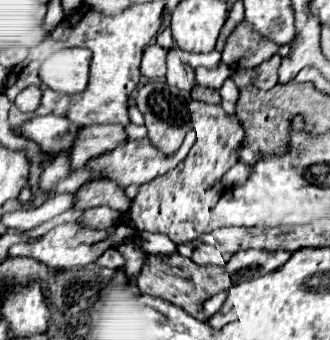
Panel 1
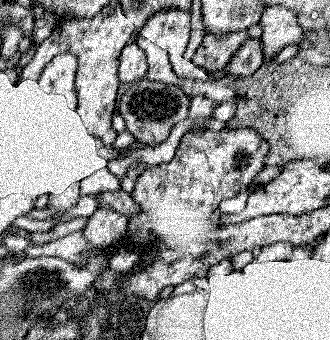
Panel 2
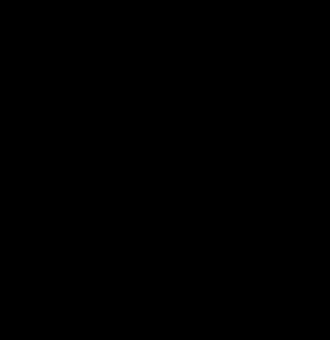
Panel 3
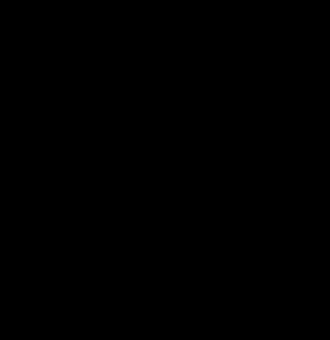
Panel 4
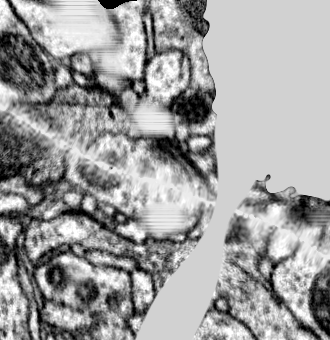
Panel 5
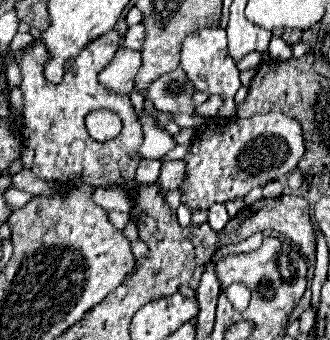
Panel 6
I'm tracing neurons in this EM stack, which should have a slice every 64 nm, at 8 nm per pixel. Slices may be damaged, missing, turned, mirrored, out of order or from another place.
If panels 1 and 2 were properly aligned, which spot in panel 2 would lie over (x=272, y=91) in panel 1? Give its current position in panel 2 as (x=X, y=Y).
(x=254, y=81)

